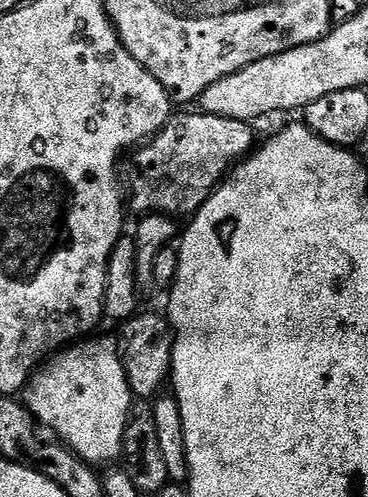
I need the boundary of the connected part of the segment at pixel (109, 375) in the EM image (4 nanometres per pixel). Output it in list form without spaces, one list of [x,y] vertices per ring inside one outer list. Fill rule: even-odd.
[[[111,336],[91,339],[95,338],[84,339],[52,355],[36,368],[27,381],[25,403],[42,427],[50,428],[82,460],[100,466],[110,460],[118,461],[123,455],[123,435],[131,413],[133,393],[120,345],[118,348]]]

